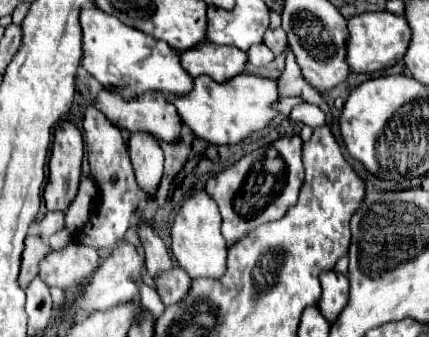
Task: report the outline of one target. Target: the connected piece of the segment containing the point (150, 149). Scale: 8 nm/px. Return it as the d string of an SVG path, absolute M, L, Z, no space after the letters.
M131 133L129 157L139 187L147 193L149 199L153 199L163 177L163 151L159 141L151 139L151 135Z

